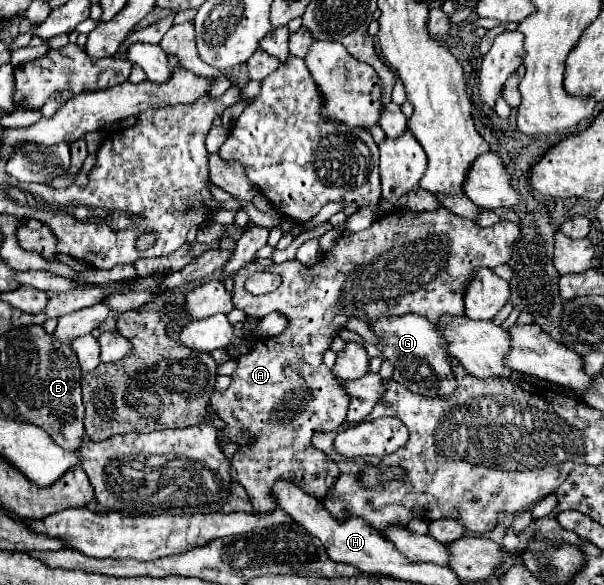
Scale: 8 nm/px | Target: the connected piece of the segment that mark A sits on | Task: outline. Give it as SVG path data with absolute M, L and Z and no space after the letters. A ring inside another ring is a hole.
M396 209L386 217L376 219L364 231L344 231L336 239L336 245L326 251L322 261L314 267L306 267L294 259L284 265L272 267L250 263L240 269L240 273L234 277L234 307L242 309L252 319L262 319L274 311L290 319L288 329L278 337L248 337L250 351L238 357L238 367L232 373L230 387L210 399L212 409L226 423L224 435L232 437L240 445L240 449L232 457L234 481L246 489L254 511L270 513L276 509L276 501L272 501L272 485L280 477L284 477L284 481L296 481L296 485L300 485L300 489L304 489L306 493L312 493L312 497L324 499L328 497L332 485L336 483L336 477L340 475L338 465L324 453L316 451L310 439L314 431L332 431L346 421L350 397L344 385L324 365L322 355L330 349L332 339L338 337L342 329L346 329L348 319L358 317L366 323L372 323L376 321L376 317L382 315L400 317L406 313L416 313L436 325L436 321L440 321L444 313L452 313L452 317L464 317L464 287L468 285L468 281L472 281L478 269L496 269L498 265L508 263L518 233L518 225L510 221L500 221L492 227L478 227L474 221L462 219L448 209L430 213L410 213ZM254 271L278 273L282 277L282 285L272 293L252 295L244 289L244 281Z

